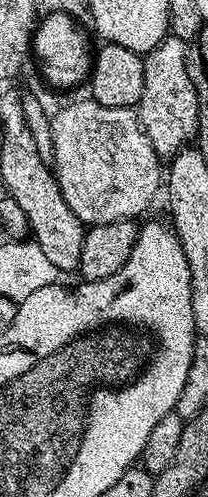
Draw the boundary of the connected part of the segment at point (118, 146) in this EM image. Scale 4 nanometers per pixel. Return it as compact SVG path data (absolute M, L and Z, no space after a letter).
M70 102L63 110L54 110L52 124L52 148L54 149L54 176L58 187L68 200L68 208L87 227L112 224L125 218L137 219L154 202L158 189L164 186L164 162L158 157L152 140L144 132L137 113L128 106L102 106L99 102Z

